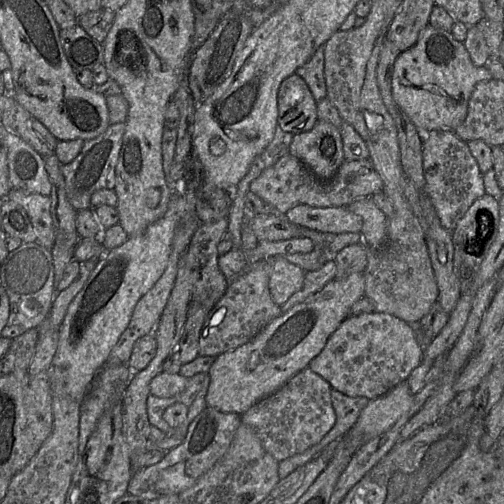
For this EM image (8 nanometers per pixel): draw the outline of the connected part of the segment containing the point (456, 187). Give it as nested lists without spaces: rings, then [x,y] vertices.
[[[432,130],[423,134],[422,158],[424,192],[430,198],[441,225],[453,232],[473,202],[485,194],[483,175],[467,143],[450,130]]]

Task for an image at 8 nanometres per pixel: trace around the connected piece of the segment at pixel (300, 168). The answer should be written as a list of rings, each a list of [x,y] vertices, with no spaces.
[[[290,153],[281,157],[274,165],[266,168],[250,183],[250,192],[286,213],[296,205],[311,207],[348,206],[355,200],[370,198],[383,190],[383,182],[370,159],[344,161],[336,174],[327,181],[319,179],[299,159]]]

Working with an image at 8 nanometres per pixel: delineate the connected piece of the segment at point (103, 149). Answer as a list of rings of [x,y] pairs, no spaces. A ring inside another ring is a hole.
[[[125,122],[110,124],[99,136],[84,140],[80,153],[68,164],[61,166],[65,181],[68,201],[76,211],[92,209],[90,199],[92,194],[100,189],[114,189],[115,167],[122,146]]]

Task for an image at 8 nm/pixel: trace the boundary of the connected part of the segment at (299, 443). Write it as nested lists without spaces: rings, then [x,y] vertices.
[[[309,367],[298,372],[275,393],[254,404],[241,418],[241,423],[250,427],[259,437],[264,449],[278,462],[301,454],[318,444],[335,423],[335,411],[331,403],[332,387]]]

